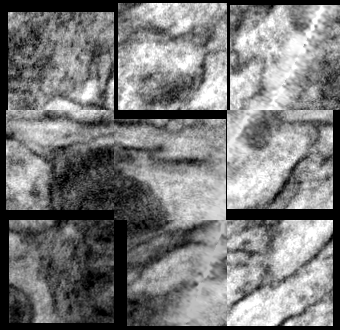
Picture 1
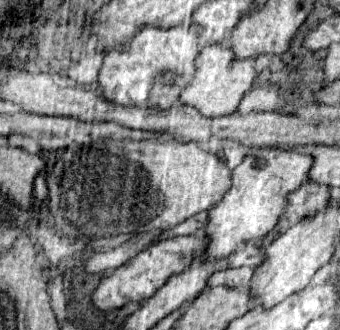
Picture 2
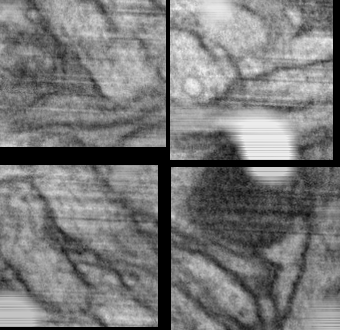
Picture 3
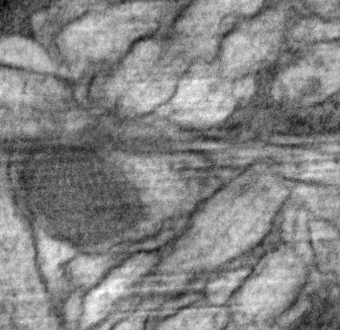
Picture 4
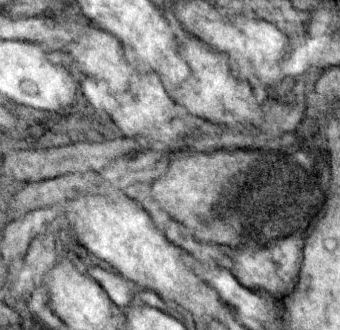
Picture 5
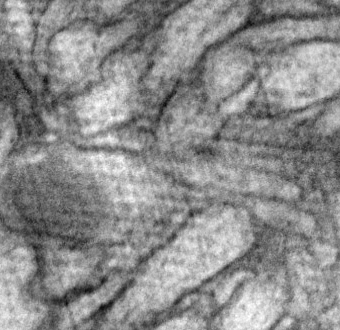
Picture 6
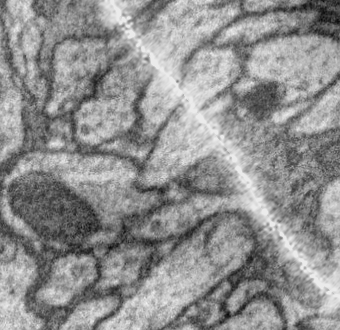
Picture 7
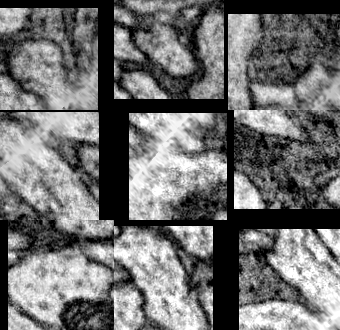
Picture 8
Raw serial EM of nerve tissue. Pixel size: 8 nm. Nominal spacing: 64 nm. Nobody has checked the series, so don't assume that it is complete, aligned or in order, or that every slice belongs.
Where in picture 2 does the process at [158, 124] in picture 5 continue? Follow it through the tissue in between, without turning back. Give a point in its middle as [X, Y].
[220, 83]

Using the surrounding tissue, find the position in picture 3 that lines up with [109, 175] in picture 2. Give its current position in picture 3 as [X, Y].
[231, 177]

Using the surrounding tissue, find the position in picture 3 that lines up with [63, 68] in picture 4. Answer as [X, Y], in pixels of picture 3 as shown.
[269, 63]

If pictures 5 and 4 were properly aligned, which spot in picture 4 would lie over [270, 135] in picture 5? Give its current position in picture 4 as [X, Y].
[69, 135]

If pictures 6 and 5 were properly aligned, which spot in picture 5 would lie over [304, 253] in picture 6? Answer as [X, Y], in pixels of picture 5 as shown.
[35, 253]

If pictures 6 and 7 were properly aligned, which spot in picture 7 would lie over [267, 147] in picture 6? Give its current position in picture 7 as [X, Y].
[260, 140]

